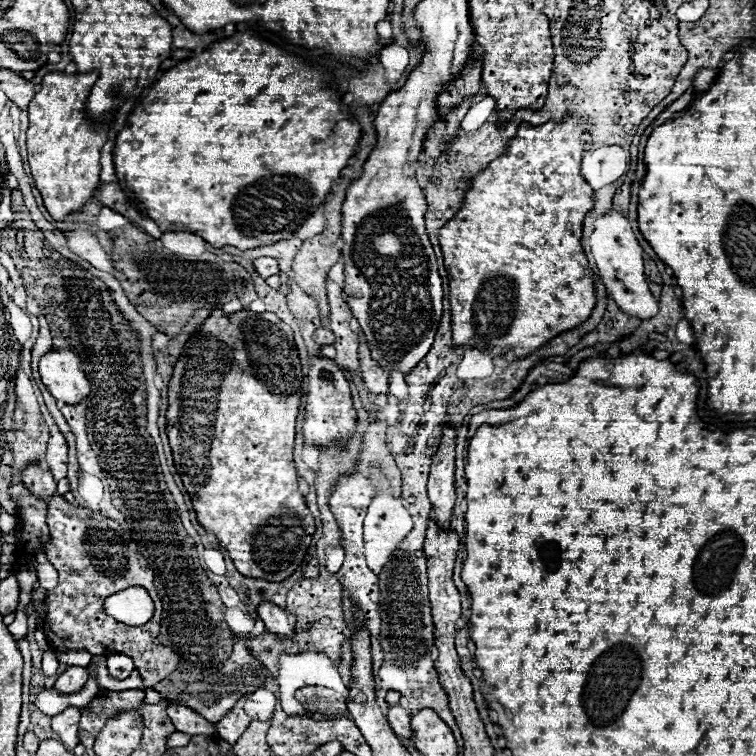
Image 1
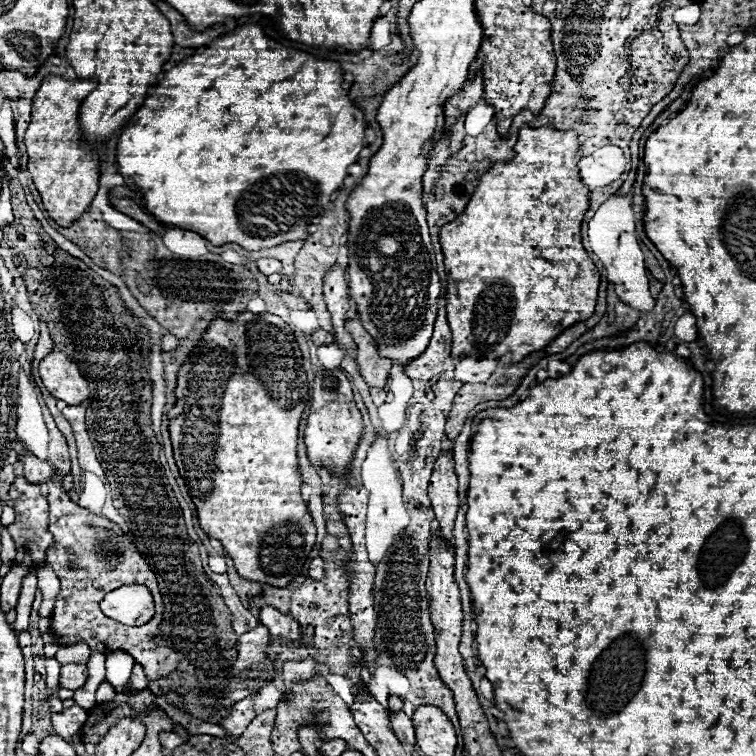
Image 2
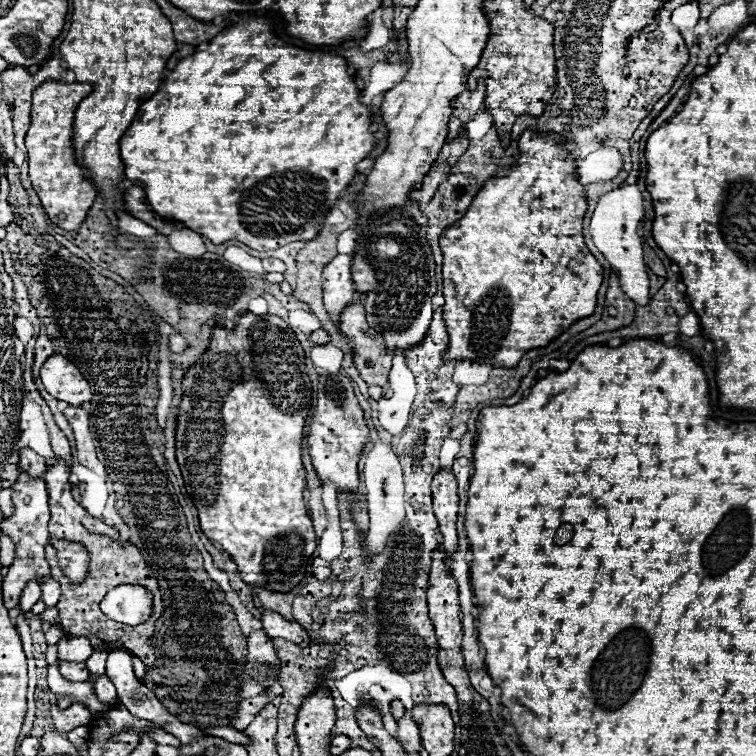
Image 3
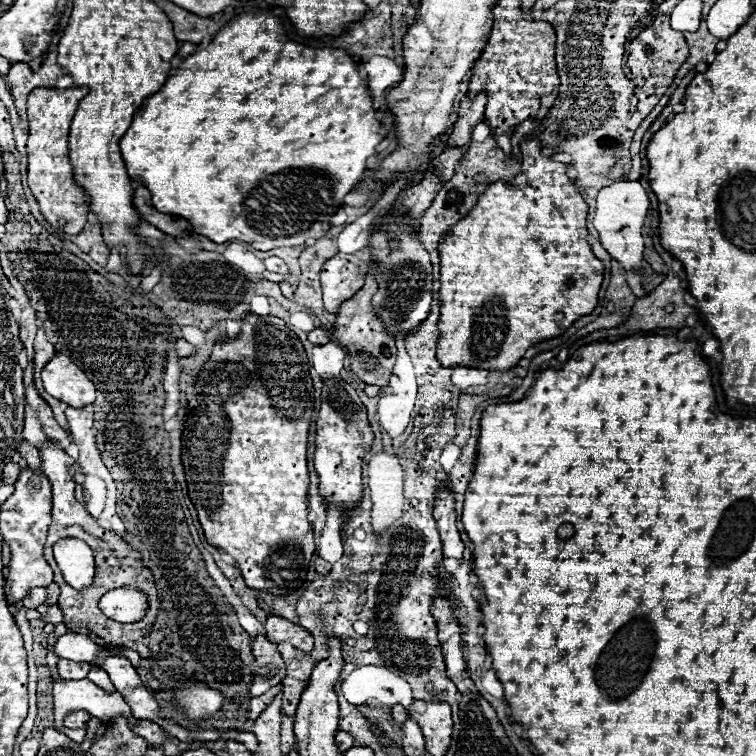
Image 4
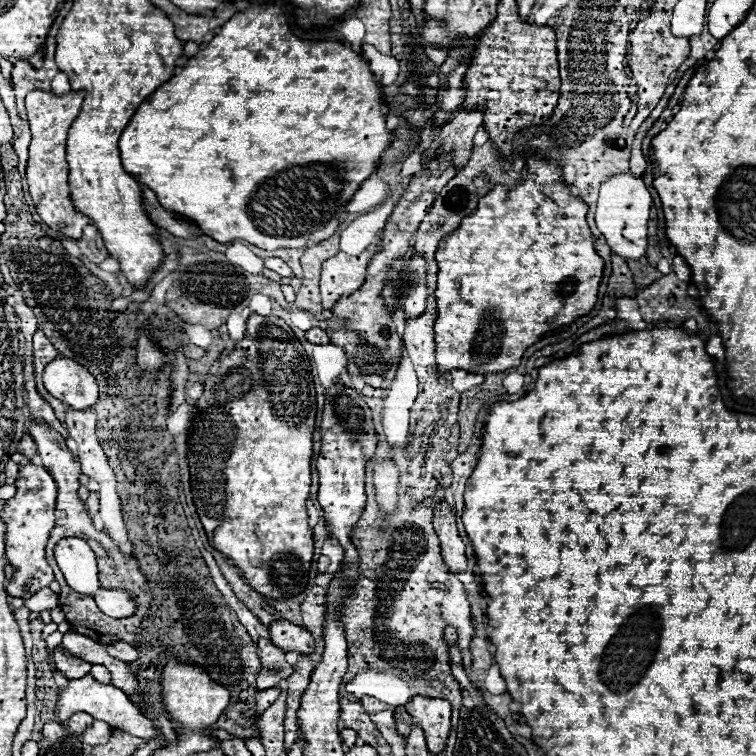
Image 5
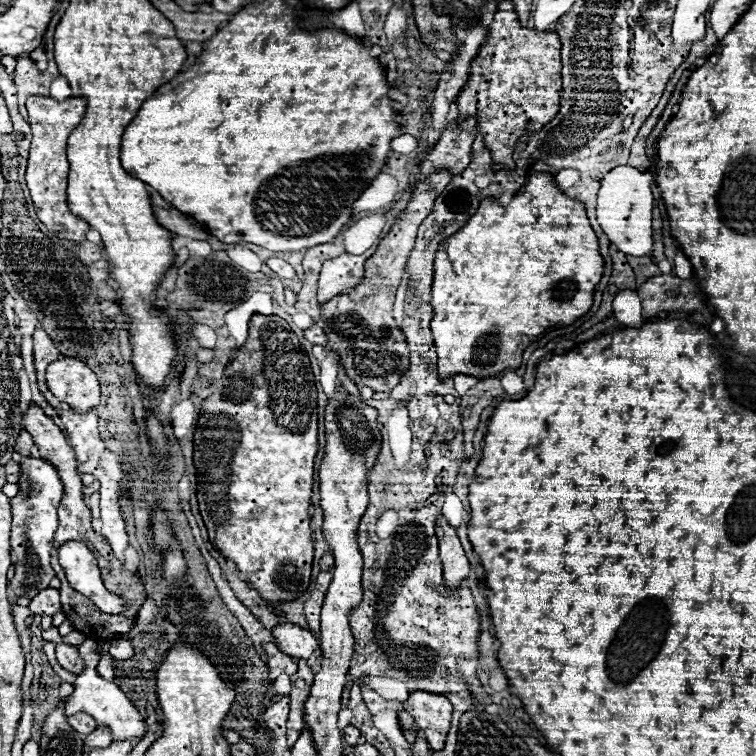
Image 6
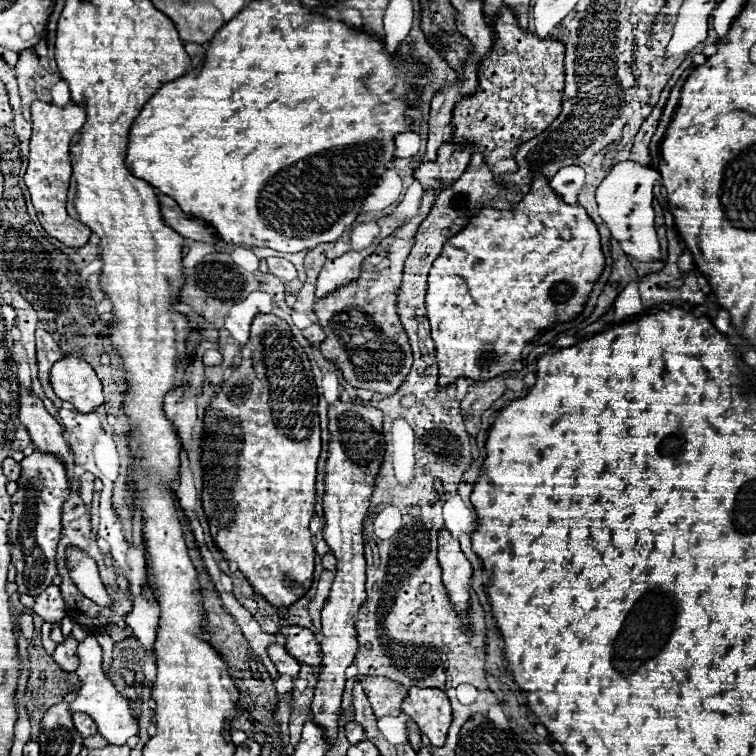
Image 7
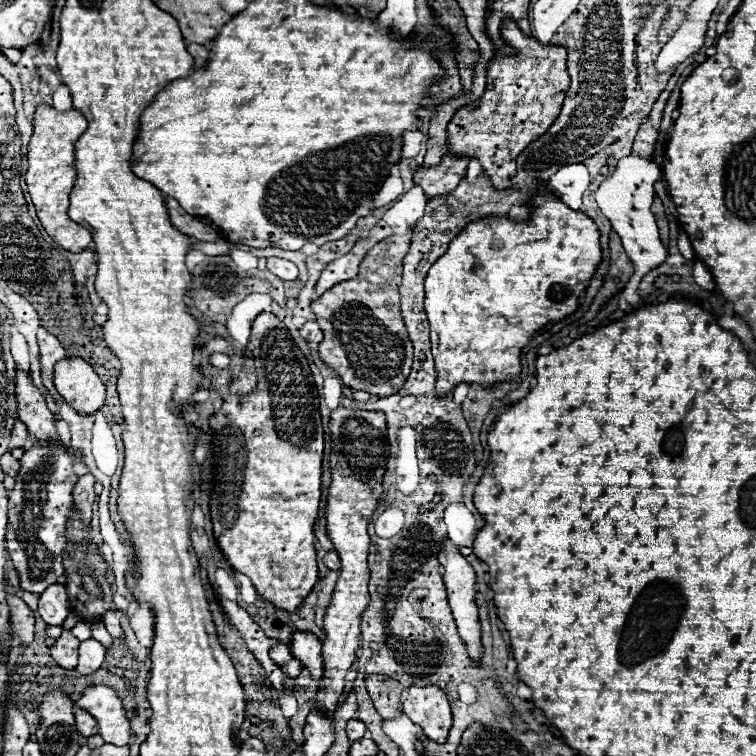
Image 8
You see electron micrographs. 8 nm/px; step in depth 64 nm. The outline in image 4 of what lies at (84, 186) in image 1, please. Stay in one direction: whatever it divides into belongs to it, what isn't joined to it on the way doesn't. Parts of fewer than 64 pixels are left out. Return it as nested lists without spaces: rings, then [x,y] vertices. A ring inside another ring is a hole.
[[[72,86],[68,90],[56,88],[36,88],[28,96],[28,186],[40,206],[42,216],[52,228],[58,228],[66,234],[80,234],[88,222],[86,194],[74,184],[74,170],[68,160],[68,132],[72,116],[78,108],[78,102],[88,94],[86,86]]]

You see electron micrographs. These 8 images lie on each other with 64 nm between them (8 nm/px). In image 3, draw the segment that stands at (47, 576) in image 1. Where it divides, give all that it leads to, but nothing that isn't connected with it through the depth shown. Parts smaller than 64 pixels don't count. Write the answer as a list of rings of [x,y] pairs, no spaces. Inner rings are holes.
[[[46,580],[42,582],[42,600],[48,608],[56,606],[58,604],[58,598],[60,598],[60,584],[56,580]]]

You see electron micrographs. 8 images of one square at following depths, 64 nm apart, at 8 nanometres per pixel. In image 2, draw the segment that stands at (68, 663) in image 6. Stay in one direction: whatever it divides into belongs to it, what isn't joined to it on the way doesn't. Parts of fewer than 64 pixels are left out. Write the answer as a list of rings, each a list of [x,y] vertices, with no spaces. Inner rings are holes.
[[[64,664],[62,672],[60,672],[60,684],[62,684],[62,688],[78,690],[84,686],[86,676],[88,676],[86,664]]]

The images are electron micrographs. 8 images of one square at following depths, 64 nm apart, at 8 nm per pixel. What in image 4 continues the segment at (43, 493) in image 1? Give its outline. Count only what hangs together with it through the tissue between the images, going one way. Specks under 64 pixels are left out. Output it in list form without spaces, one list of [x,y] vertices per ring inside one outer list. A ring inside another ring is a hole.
[[[22,442],[18,446],[18,452],[22,454],[22,458],[28,462],[28,468],[32,470],[40,470],[40,452],[36,446],[32,446],[30,442]]]

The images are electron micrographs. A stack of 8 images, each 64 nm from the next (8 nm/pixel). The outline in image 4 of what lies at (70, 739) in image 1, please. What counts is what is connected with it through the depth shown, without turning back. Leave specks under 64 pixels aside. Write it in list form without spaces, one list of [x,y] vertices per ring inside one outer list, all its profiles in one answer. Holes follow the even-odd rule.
[[[76,710],[76,712],[72,712],[72,714],[68,714],[68,716],[64,718],[64,726],[66,726],[66,728],[86,728],[86,724],[88,724],[90,718],[92,718],[92,716],[88,716],[88,712]]]

